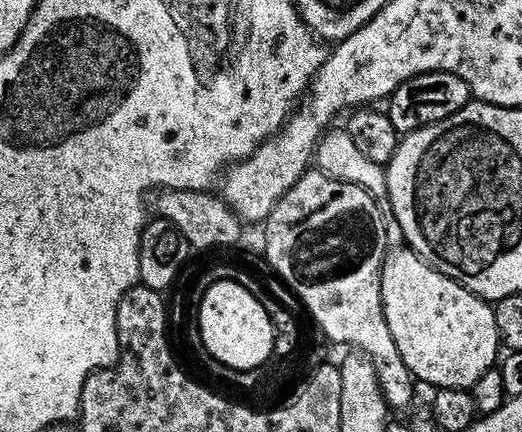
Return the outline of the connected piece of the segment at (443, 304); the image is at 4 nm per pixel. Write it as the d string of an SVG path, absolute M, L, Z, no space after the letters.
M391 258L384 262L384 313L390 334L394 334L398 354L402 354L402 362L406 362L421 385L433 384L436 390L475 389L475 384L495 364L497 367L502 352L493 305L427 264L420 262L417 265L417 268L411 268L408 264L395 264Z

